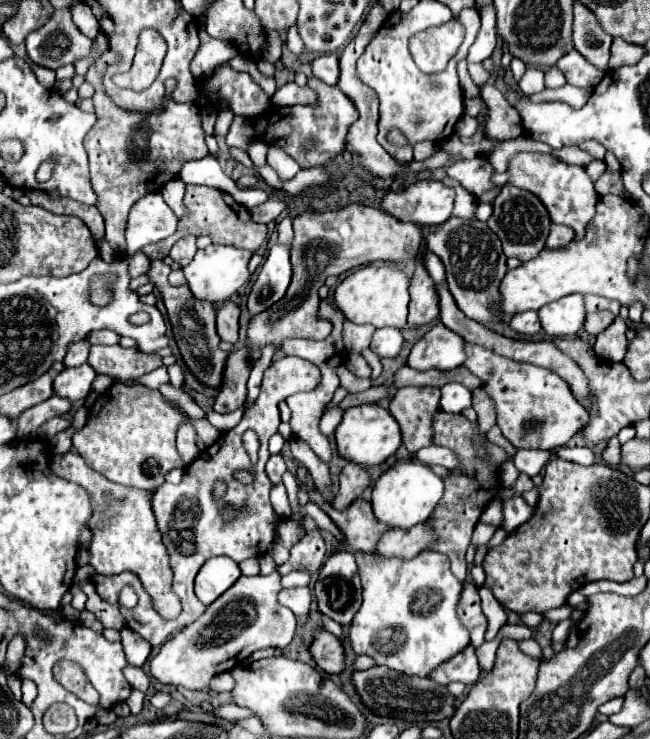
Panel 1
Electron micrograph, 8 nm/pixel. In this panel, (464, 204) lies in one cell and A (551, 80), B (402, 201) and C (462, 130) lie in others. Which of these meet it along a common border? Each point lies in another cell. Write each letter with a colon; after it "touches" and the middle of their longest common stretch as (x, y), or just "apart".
A: apart
B: touches (455, 194)
C: apart

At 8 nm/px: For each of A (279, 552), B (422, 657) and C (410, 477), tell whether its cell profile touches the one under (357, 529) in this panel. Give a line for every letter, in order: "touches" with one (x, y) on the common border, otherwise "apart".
A: apart
B: touches (364, 551)
C: touches (376, 516)

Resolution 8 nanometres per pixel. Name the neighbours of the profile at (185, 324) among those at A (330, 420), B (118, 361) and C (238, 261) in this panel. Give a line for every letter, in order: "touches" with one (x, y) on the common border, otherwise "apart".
A: apart
B: apart
C: touches (198, 297)

